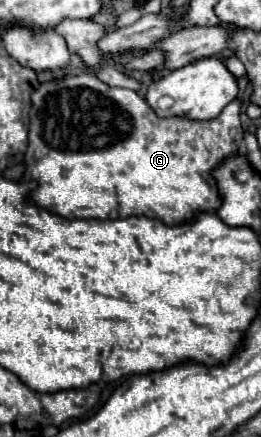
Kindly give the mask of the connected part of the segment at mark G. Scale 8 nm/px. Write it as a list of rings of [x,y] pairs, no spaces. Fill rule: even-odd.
[[[94,74],[64,76],[44,82],[32,94],[30,144],[26,150],[28,172],[24,180],[36,178],[38,188],[30,198],[44,210],[62,218],[158,218],[166,226],[194,222],[198,212],[216,212],[222,204],[212,172],[228,156],[244,152],[244,130],[240,126],[240,102],[230,102],[218,118],[196,122],[186,118],[160,118],[146,100],[128,88],[112,88]]]

